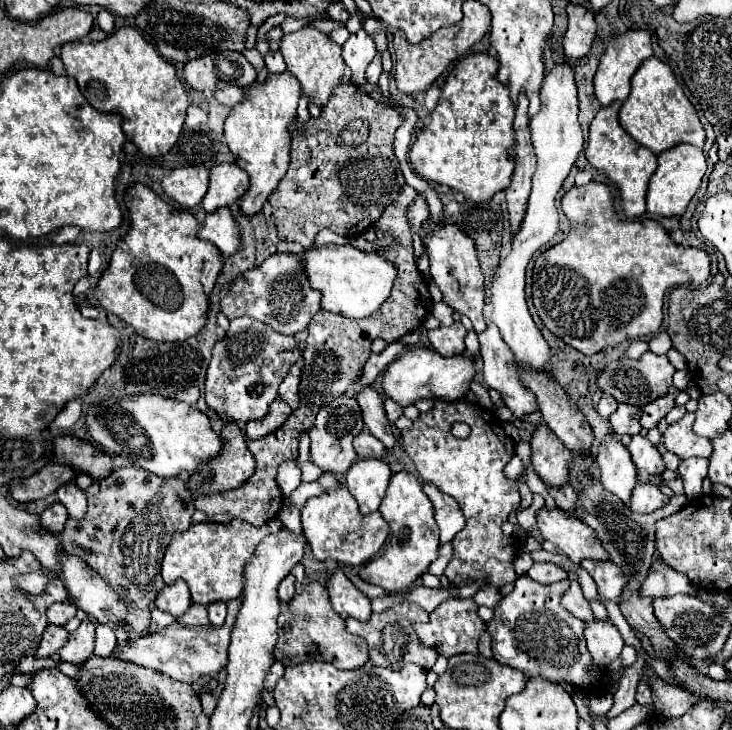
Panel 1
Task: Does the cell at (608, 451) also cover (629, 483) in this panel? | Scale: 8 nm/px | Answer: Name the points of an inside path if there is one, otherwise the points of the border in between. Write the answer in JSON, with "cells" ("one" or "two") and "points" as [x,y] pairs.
{"cells":"one","points":[[622,465]]}

